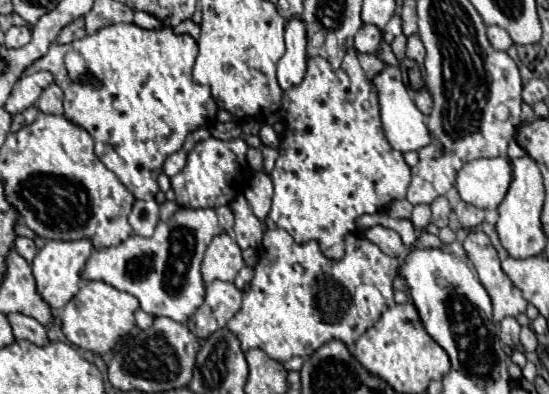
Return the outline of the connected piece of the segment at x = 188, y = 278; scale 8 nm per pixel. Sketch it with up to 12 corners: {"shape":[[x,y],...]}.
{"shape":[[229,206],[181,208],[151,238],[93,250],[81,276],[187,322]]}

